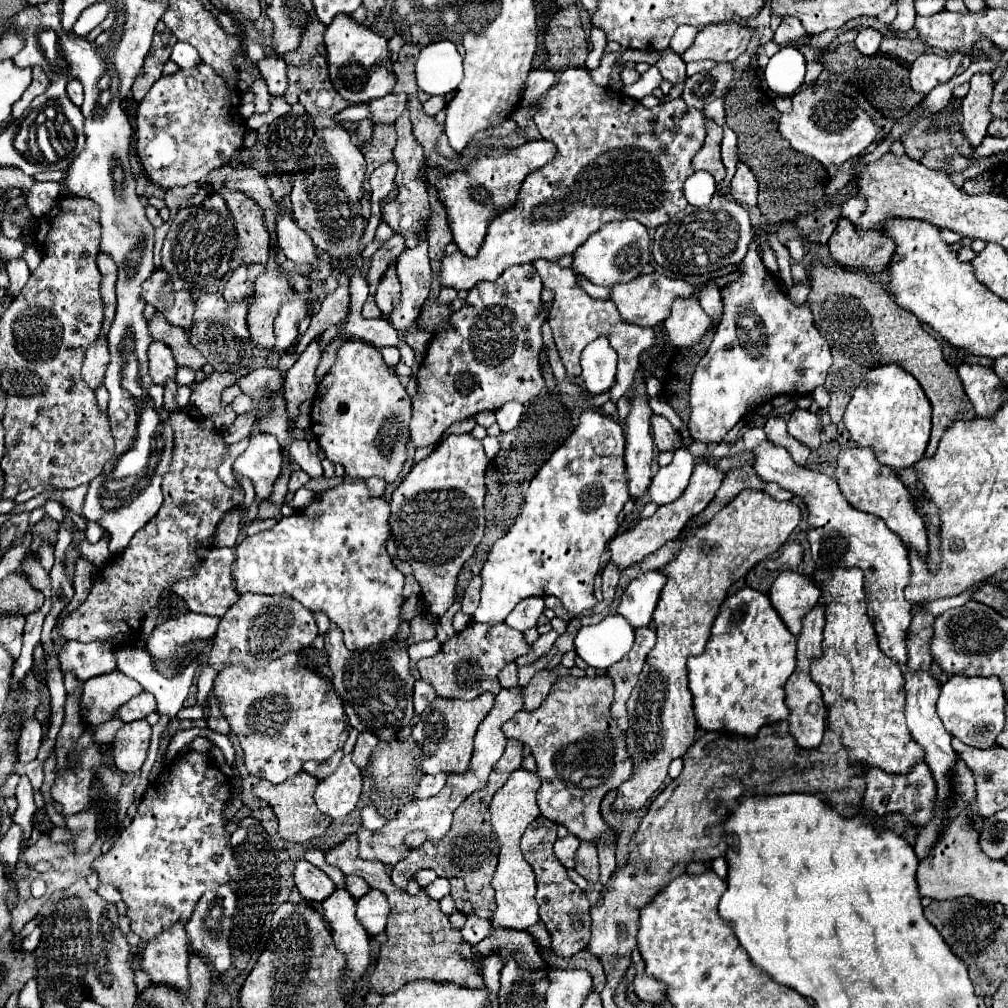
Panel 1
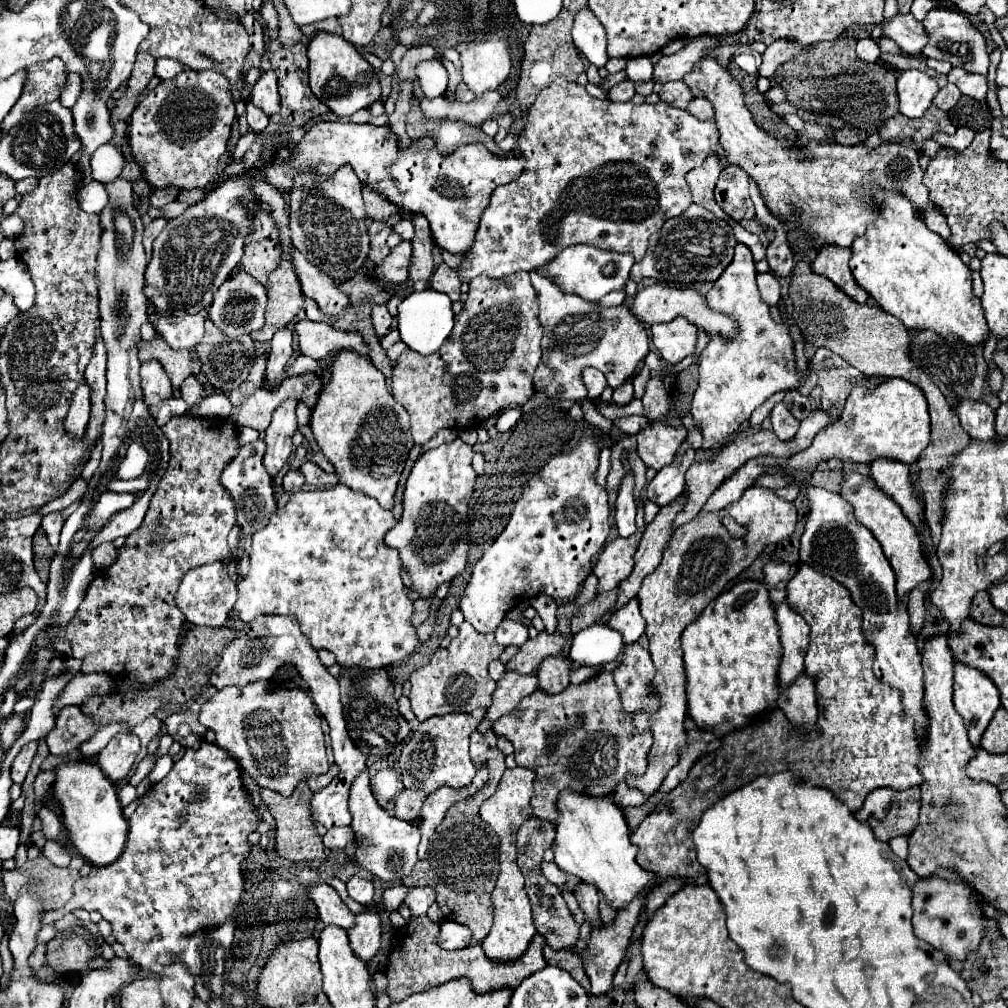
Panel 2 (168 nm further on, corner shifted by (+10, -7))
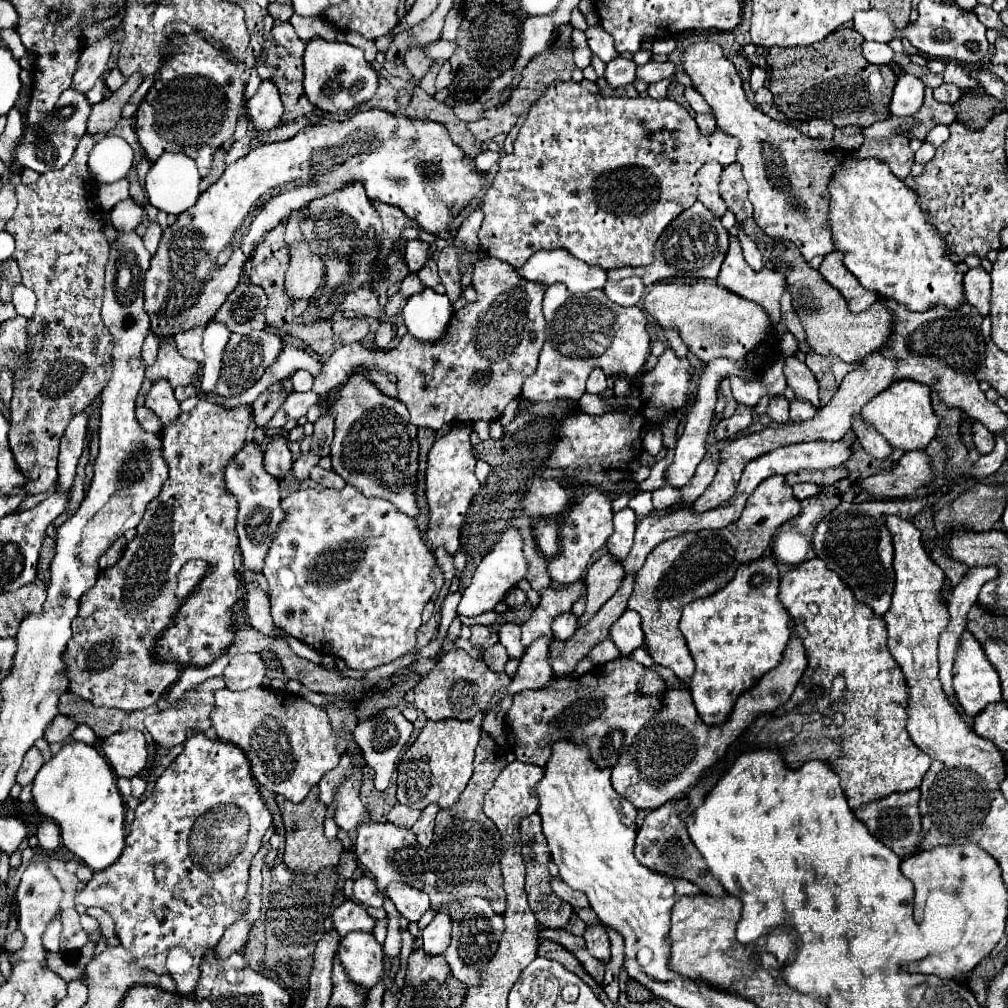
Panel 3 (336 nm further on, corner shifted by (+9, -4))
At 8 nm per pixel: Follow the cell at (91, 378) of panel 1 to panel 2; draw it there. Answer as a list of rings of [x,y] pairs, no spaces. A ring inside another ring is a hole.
[[[83,381],[77,387],[77,393],[73,397],[71,409],[65,417],[65,431],[71,437],[83,437],[89,421],[89,411],[91,411],[91,401],[89,401],[89,385]]]

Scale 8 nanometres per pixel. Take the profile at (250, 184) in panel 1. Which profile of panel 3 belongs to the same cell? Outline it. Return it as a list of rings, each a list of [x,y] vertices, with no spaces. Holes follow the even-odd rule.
[[[296,210],[290,214],[286,222],[286,244],[290,248],[290,266],[286,270],[286,294],[292,300],[312,298],[314,292],[322,286],[322,278],[326,274],[322,262],[310,254],[310,248],[300,232],[302,212]]]

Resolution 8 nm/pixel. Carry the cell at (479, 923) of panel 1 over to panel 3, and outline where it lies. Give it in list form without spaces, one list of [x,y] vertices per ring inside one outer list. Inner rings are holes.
[[[436,914],[436,918],[422,930],[424,952],[426,954],[444,954],[450,946],[452,918],[448,914]]]

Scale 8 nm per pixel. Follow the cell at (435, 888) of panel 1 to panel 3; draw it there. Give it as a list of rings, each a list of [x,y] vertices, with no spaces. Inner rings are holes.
[[[392,882],[386,888],[386,894],[394,902],[396,910],[402,916],[406,916],[410,922],[418,922],[420,916],[430,908],[430,898],[426,892],[416,890],[408,884],[402,884],[402,882]]]

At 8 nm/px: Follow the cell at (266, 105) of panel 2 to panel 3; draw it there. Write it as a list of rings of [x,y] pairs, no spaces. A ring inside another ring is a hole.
[[[262,80],[258,92],[246,102],[248,118],[254,122],[256,132],[266,132],[280,126],[280,116],[284,112],[278,88],[272,80]]]

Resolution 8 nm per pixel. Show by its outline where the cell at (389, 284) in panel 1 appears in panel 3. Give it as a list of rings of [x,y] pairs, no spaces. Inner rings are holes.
[[[388,320],[380,322],[380,326],[376,330],[376,346],[378,348],[386,348],[392,338],[394,338],[394,326],[392,326],[392,322],[388,322]]]

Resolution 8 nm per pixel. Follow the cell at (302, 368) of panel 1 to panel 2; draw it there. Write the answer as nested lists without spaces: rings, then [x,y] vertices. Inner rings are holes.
[[[285,401],[277,411],[273,413],[273,421],[265,431],[265,443],[267,451],[263,457],[263,465],[271,477],[279,473],[279,469],[287,463],[293,451],[291,437],[297,431],[297,419],[295,419],[295,407],[297,401]]]

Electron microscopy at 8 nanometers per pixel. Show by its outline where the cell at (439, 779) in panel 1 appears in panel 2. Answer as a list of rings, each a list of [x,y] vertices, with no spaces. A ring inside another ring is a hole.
[[[403,789],[395,801],[395,815],[399,819],[407,819],[407,821],[415,821],[419,815],[419,809],[423,805],[423,797],[417,791],[411,789]]]

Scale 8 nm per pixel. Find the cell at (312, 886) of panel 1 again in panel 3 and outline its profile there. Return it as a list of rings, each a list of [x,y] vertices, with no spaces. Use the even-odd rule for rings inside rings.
[[[344,900],[332,914],[332,924],[334,930],[340,936],[346,936],[352,930],[362,930],[362,932],[372,932],[374,928],[374,918],[366,914],[366,908],[354,900]]]

